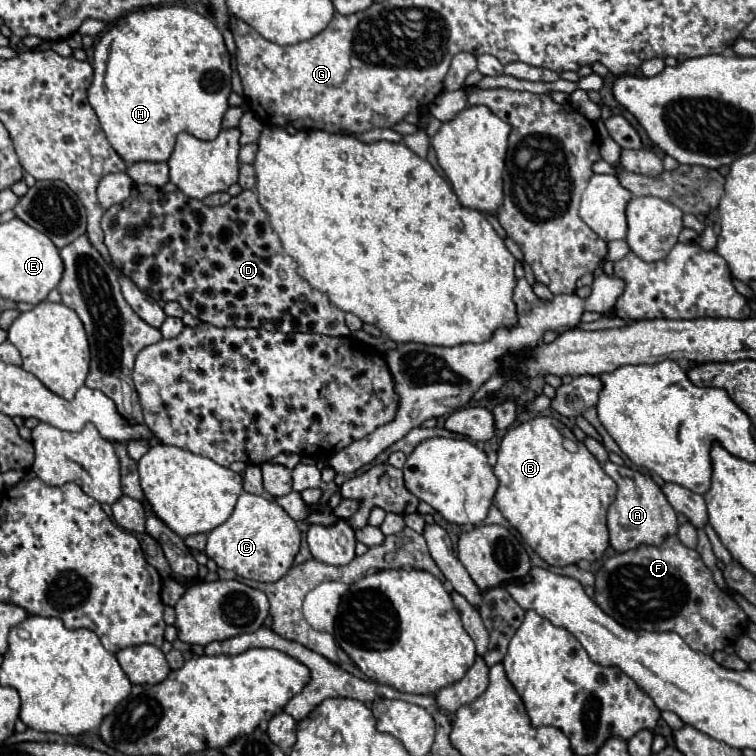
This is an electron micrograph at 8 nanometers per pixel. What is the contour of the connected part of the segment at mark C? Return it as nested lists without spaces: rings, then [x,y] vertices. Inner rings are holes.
[[[242,492],[232,516],[208,534],[206,554],[224,570],[258,582],[280,580],[292,566],[300,550],[302,534],[296,522],[270,498]]]

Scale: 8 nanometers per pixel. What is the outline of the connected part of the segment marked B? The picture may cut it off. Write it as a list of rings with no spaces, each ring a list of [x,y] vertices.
[[[538,416],[516,428],[510,428],[498,448],[498,462],[494,474],[500,480],[496,492],[496,506],[504,518],[520,532],[522,540],[550,566],[568,566],[580,560],[598,560],[608,548],[606,510],[616,496],[616,482],[602,470],[588,448],[578,442],[562,422]]]

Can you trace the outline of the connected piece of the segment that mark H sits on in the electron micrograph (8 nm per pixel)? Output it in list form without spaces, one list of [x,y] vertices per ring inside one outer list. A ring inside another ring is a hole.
[[[158,6],[158,8],[146,8],[146,10],[136,10],[130,12],[124,18],[124,24],[120,26],[112,26],[110,30],[106,30],[102,34],[102,38],[98,40],[98,44],[94,46],[94,80],[92,86],[88,88],[88,98],[90,98],[90,106],[94,108],[100,126],[104,130],[104,134],[108,136],[108,142],[112,144],[112,148],[120,154],[120,158],[128,164],[138,162],[138,160],[148,160],[148,162],[166,162],[174,150],[174,142],[176,136],[180,132],[188,132],[200,140],[214,140],[220,130],[222,130],[222,116],[228,110],[228,96],[232,92],[232,84],[230,84],[230,76],[232,76],[232,68],[230,68],[230,54],[224,46],[224,38],[220,34],[220,30],[214,26],[214,22],[190,8],[184,6]]]

